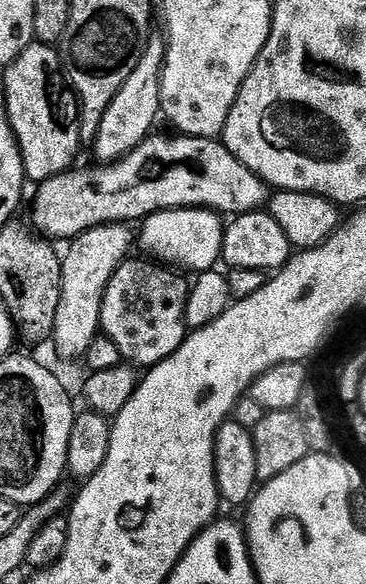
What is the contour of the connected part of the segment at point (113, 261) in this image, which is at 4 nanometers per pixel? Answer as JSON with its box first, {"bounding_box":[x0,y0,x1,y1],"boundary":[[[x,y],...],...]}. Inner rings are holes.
{"bounding_box":[53,223,133,360],"boundary":[[[126,223],[102,224],[74,237],[62,253],[61,302],[57,302],[57,318],[53,341],[55,348],[67,360],[86,357],[89,346],[100,335],[101,302],[109,286],[109,278],[128,259],[127,252],[133,248],[133,232]]]}

